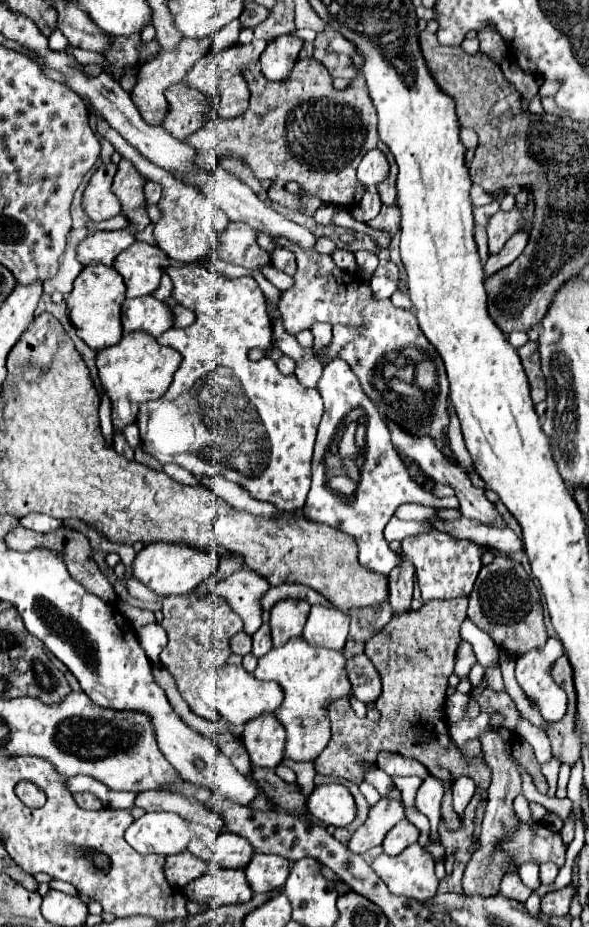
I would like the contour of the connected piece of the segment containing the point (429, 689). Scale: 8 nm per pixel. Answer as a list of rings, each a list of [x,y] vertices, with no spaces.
[[[467,597],[445,603],[429,601],[421,607],[421,611],[413,611],[413,615],[393,617],[381,633],[365,643],[365,655],[373,661],[375,669],[383,673],[383,695],[377,699],[381,719],[363,723],[359,717],[355,717],[347,697],[333,701],[327,709],[333,737],[323,753],[315,759],[317,773],[343,777],[359,785],[363,781],[363,771],[357,765],[359,759],[375,763],[379,749],[399,751],[405,757],[421,761],[431,775],[445,781],[447,795],[443,797],[441,815],[449,829],[457,827],[457,813],[451,805],[451,781],[455,781],[459,775],[471,777],[477,787],[489,787],[491,781],[491,773],[481,761],[479,741],[473,739],[465,747],[457,747],[451,743],[447,733],[445,691],[447,679],[455,667],[457,647],[463,643],[461,623],[465,619]]]

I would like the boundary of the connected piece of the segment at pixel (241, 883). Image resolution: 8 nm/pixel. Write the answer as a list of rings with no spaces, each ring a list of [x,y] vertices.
[[[243,869],[209,871],[187,883],[181,891],[189,901],[209,907],[247,903],[253,897]]]

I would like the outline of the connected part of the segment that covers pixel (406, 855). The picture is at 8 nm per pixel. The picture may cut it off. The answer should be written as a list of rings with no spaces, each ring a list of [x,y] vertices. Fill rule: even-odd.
[[[419,843],[409,845],[395,857],[381,853],[371,867],[385,881],[391,893],[409,899],[427,901],[435,895],[439,885],[439,879],[435,877],[435,863]]]

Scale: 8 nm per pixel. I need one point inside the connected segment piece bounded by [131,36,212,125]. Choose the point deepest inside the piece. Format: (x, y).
(168, 67)

